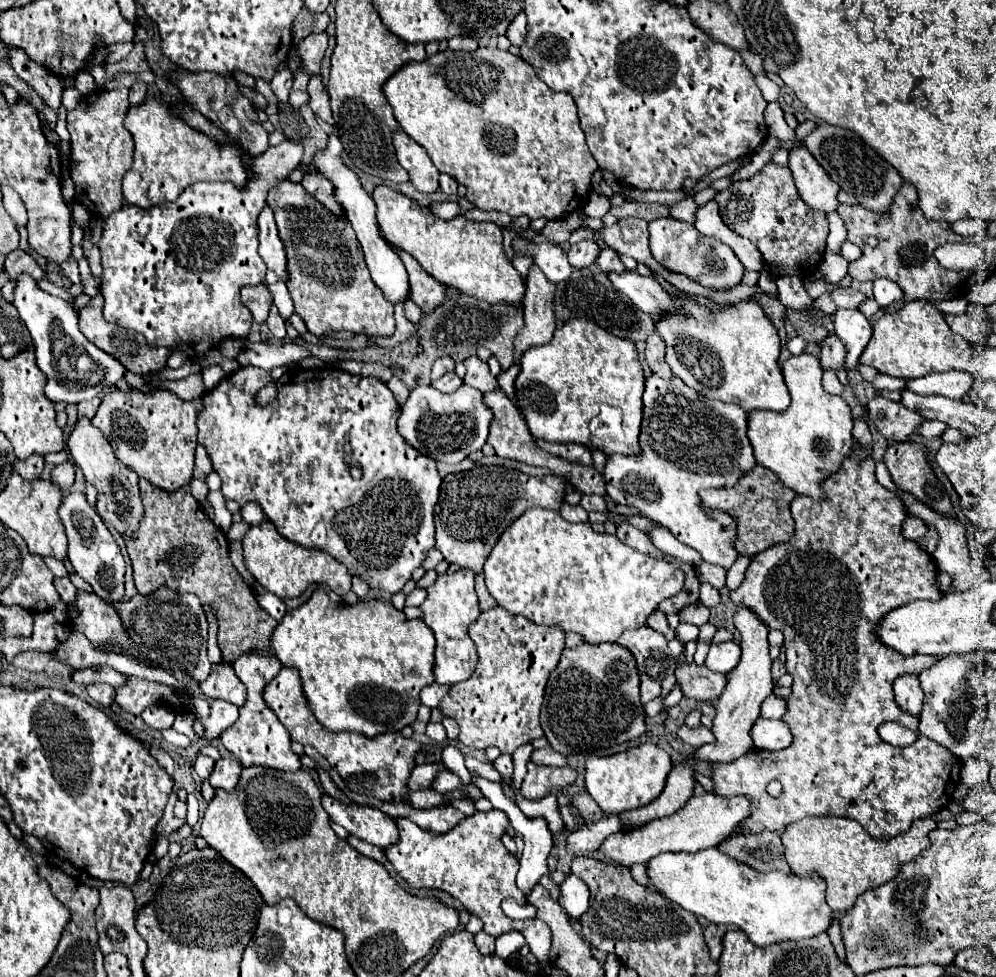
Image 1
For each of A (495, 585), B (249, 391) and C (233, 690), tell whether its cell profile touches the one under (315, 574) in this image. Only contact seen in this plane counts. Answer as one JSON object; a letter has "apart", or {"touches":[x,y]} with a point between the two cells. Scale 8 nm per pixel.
{"A":"apart","B":{"touches":[294,541]},"C":"apart"}

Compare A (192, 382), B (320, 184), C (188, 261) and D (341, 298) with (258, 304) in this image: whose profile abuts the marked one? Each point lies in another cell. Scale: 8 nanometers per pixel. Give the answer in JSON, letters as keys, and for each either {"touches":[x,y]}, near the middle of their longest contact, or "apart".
{"A":"apart","B":"apart","C":{"touches":[242,300]},"D":"apart"}

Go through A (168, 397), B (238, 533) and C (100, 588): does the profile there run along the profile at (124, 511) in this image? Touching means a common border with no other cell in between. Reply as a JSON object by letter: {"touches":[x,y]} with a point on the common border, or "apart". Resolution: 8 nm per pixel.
{"A":{"touches":[112,449]},"B":"apart","C":{"touches":[101,517]}}

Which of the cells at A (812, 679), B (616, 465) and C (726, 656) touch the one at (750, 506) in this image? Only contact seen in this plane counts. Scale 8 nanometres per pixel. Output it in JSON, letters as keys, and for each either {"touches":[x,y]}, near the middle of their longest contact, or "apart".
{"A":{"touches":[792,535]},"B":{"touches":[722,510]},"C":"apart"}

